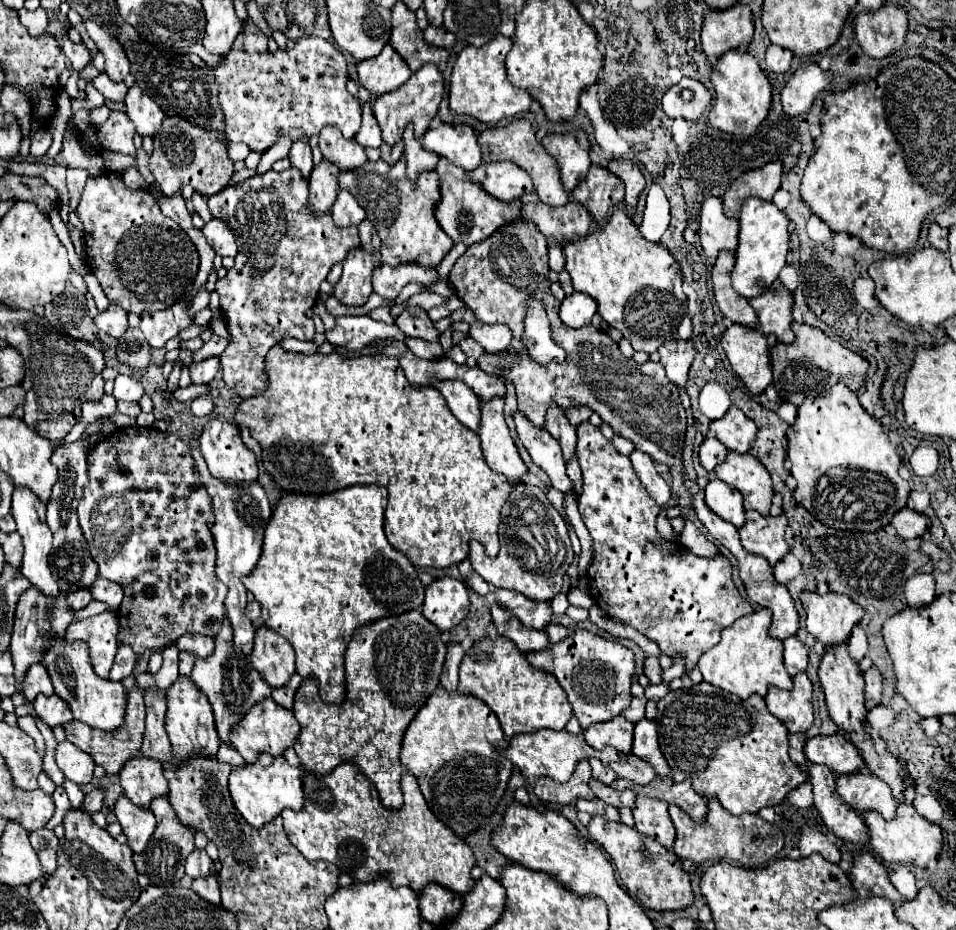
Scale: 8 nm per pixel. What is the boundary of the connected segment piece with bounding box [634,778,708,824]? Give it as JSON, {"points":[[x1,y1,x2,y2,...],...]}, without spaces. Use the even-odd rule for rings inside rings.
{"points":[[654,778,648,786,634,786,634,792,638,796,648,796,656,800,664,800,668,804,680,806,694,822,704,824,706,822,706,798,696,794,692,788,692,782,680,782,676,784,672,778]]}

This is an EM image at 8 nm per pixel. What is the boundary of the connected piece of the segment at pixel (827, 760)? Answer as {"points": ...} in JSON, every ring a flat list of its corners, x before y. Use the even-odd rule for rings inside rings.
{"points":[[840,734,808,738,804,754,812,764,828,766,836,776,840,776,840,772,854,774,864,766,864,760,856,754,852,742,840,738]]}

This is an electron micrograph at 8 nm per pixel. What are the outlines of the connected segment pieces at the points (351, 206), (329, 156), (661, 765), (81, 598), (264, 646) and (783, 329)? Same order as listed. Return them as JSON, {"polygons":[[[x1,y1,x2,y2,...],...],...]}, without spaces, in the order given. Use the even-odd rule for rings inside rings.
{"polygons":[[[340,190,336,204,332,208,332,218,338,228,346,228,346,226,358,226,366,218,366,214,362,206,356,202,356,198,348,194,348,190]],[[326,126,320,132,320,152,324,160,332,162,340,172,356,170,366,162,366,152,362,146,356,146,356,140,346,140,340,130]],[[646,718,636,722,632,754,646,760,654,768,656,776,670,776,668,764,664,762,664,756,658,748,658,734,656,734,656,724,654,722,650,722]],[[76,590,74,594,68,594,66,596,66,602,70,604,70,608,76,612,76,610,82,610,84,606,88,606,92,600,90,596,90,590]],[[266,626,258,628,256,632,254,652,250,654,250,660,254,670,260,672,264,682,272,688,286,686,296,672,292,646,288,646,284,638,280,638]],[[776,280,766,294,750,298,748,304,756,310,758,324,764,334,774,334,784,344,792,342,792,292,788,292,780,280]]]}

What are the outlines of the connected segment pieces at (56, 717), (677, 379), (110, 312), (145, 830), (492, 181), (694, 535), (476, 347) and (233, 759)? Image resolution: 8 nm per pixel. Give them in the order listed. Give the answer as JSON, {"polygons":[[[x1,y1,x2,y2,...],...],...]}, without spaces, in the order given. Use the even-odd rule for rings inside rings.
{"polygons":[[[36,696,34,700,34,710,36,710,36,716,48,724,50,728,54,726,64,726,66,722,72,720,72,714,68,714,68,708,64,706,64,702,60,702,60,696]],[[666,342,664,346,660,346,658,352,660,352,660,362,666,368,668,380,684,388,690,364,694,360,694,356,686,352,686,342]],[[110,306,106,312,100,312,96,318,94,318,96,326,112,336,112,338,124,338,124,332,128,330,128,318,124,314,124,310,120,310,118,306]],[[124,796,118,798,114,806,114,814,122,826,122,832,128,838,126,844,132,848,132,852,142,852,156,828,154,814,150,810,140,810]],[[512,162,484,164,484,174,486,178,480,180,482,190,502,202,512,202,534,190,532,178,528,178,518,166,512,166]],[[686,520,686,526,680,534,680,540,682,544,696,556,702,556,702,558,716,558,720,554,720,550,716,548,716,544,712,544,698,528,694,522]],[[464,338,464,340,460,342,460,348,462,348,462,352,464,352,466,356,472,356,472,358,478,358,478,356,484,352,484,348,482,348,478,342,474,342,472,338]],[[224,744,220,746,216,758,218,758,218,762,230,764,230,766,234,766,234,768,242,768,242,766,246,764,244,758,240,758,240,754,236,754,236,750,232,750,232,746,224,746]]]}

